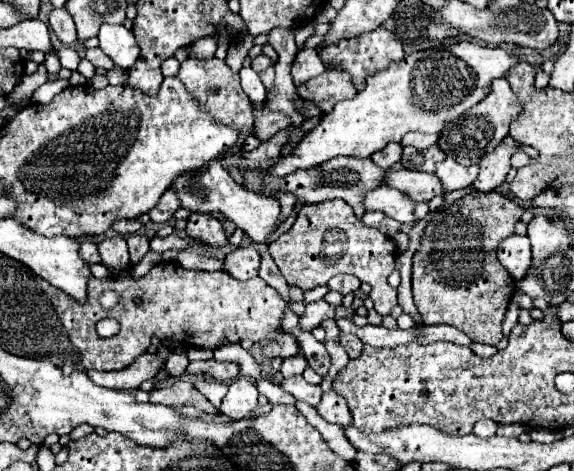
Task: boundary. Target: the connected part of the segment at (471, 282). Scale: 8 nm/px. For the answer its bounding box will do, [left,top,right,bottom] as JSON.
[412,190,524,346]

